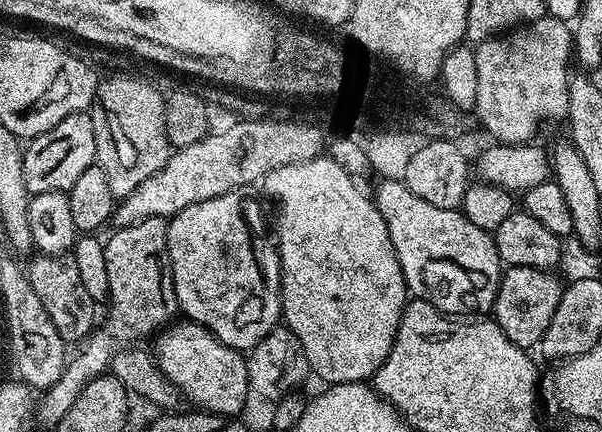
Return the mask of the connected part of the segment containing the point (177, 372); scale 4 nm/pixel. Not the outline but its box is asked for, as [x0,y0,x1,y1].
[153,322,251,416]

